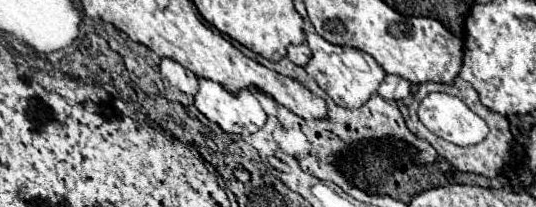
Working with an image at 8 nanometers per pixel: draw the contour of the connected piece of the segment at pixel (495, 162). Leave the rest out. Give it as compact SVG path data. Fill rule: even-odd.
M455 78L455 84L453 84L453 86L435 84L435 82L419 84L417 92L413 94L413 102L409 104L407 128L409 128L415 136L427 140L427 142L437 150L437 154L439 154L443 160L447 160L451 166L455 166L455 168L461 170L461 172L473 172L473 174L483 174L483 176L487 176L487 178L497 178L501 172L507 172L507 170L511 170L511 168L515 166L515 150L513 150L513 148L515 148L515 134L513 134L513 130L511 130L509 120L507 120L503 114L491 112L489 108L485 108L485 106L481 104L481 100L479 100L475 88L473 88L469 82L461 80L461 78ZM431 92L447 92L447 94L453 94L455 98L461 98L475 114L479 114L479 116L489 124L489 134L487 134L487 138L485 138L483 142L475 144L475 146L461 148L461 146L457 146L457 144L451 144L451 142L447 142L447 140L443 140L443 138L437 138L435 134L431 134L431 132L419 122L419 118L417 118L417 106L419 106L419 102L421 102L427 94L431 94Z

